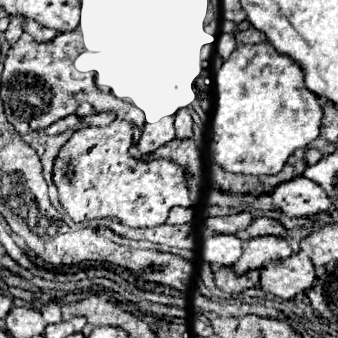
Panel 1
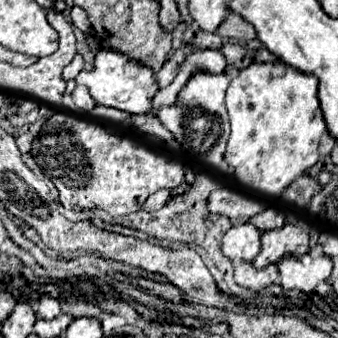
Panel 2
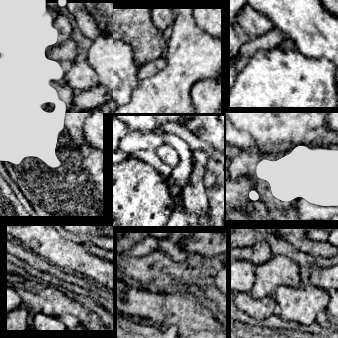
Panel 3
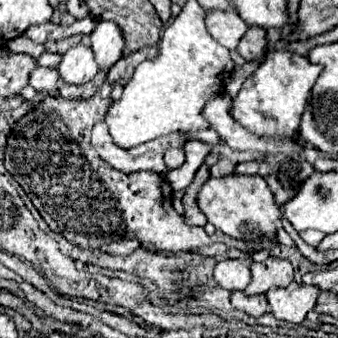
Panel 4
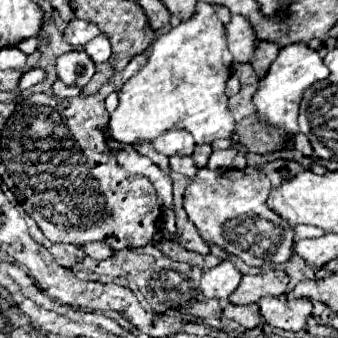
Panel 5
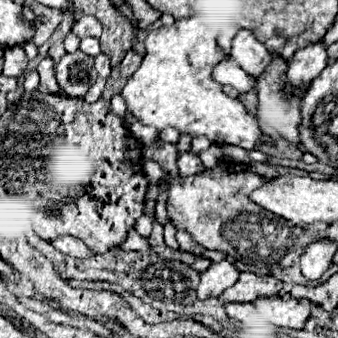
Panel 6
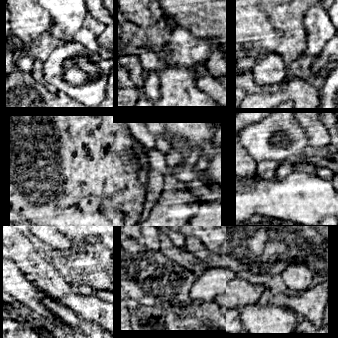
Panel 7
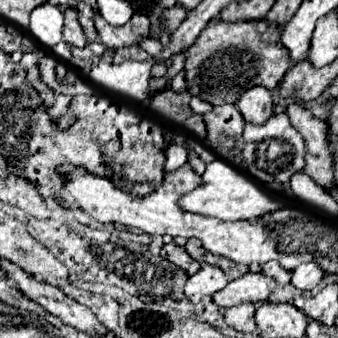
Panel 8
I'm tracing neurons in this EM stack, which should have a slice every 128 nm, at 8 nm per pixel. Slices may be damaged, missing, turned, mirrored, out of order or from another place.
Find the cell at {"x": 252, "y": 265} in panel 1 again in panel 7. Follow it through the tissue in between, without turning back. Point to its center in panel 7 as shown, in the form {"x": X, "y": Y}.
{"x": 237, "y": 294}

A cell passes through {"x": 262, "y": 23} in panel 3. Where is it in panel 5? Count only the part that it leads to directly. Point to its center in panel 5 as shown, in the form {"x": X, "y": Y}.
{"x": 265, "y": 54}

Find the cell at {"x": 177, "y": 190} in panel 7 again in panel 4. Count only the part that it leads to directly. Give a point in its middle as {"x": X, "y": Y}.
{"x": 246, "y": 210}

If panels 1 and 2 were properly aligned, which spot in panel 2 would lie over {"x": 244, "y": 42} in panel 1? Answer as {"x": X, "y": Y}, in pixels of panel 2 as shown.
{"x": 253, "y": 57}

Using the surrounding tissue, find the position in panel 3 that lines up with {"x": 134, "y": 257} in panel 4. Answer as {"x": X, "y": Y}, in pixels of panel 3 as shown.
{"x": 140, "y": 271}

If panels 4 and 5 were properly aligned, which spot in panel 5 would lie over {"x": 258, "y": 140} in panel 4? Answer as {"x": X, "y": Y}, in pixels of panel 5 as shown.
{"x": 258, "y": 142}

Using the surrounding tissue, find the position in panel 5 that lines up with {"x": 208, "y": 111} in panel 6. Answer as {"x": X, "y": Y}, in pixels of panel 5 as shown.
{"x": 209, "y": 120}

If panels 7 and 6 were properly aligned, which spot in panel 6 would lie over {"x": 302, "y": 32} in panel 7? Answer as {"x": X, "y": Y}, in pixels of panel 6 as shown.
{"x": 301, "y": 41}

